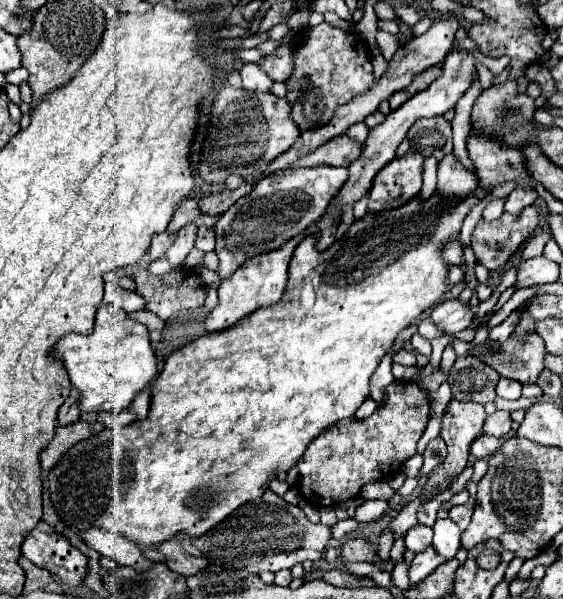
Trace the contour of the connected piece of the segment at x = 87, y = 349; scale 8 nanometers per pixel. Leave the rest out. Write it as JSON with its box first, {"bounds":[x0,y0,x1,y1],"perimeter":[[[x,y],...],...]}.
{"bounds":[58,304,158,412],"perimeter":[[[100,304],[98,312],[96,312],[94,332],[90,336],[64,336],[60,340],[58,354],[60,354],[62,362],[64,362],[64,368],[68,370],[72,386],[76,386],[82,392],[80,410],[84,410],[84,412],[102,412],[102,410],[120,412],[120,410],[128,408],[130,402],[134,400],[134,396],[140,390],[144,390],[150,384],[150,380],[156,376],[158,364],[156,364],[154,350],[150,346],[148,328],[146,328],[146,334],[138,334],[134,322],[136,320],[128,318],[128,314],[122,308]]]}

